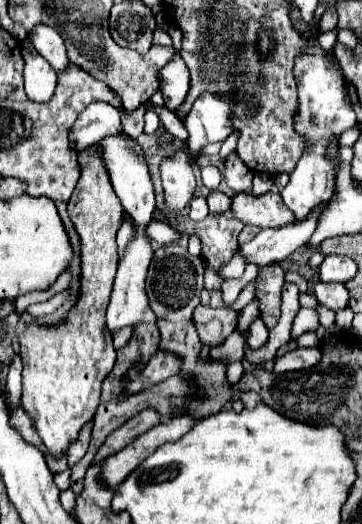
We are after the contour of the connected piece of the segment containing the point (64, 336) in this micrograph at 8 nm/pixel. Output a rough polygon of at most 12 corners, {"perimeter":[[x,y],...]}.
{"perimeter":[[100,150],[68,212],[80,300],[20,336],[22,408],[52,456],[94,418],[116,362],[104,316],[124,208]]}

